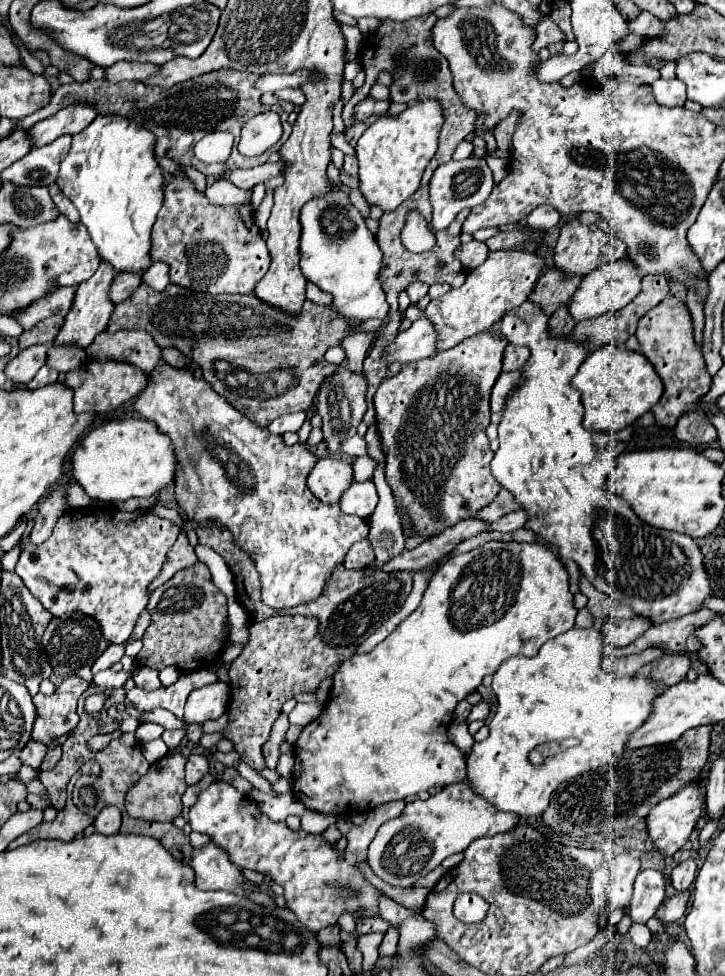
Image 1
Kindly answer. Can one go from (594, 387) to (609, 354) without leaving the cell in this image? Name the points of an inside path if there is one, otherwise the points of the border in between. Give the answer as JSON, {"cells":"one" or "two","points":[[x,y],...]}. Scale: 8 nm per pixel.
{"cells":"one","points":[[581,384]]}

